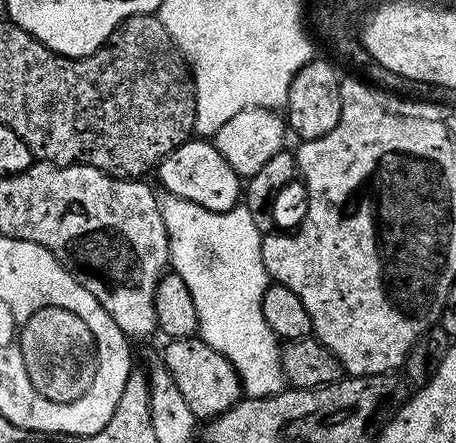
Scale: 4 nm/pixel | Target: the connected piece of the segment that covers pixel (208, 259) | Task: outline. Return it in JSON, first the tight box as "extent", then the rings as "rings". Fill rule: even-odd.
{"extent":[160,195,286,397],"rings":[[[165,195],[160,200],[160,213],[162,222],[166,222],[171,267],[182,278],[182,282],[186,282],[190,298],[194,298],[200,339],[232,363],[240,376],[245,397],[272,396],[281,391],[286,384],[280,361],[281,345],[270,326],[266,326],[266,318],[262,314],[262,294],[268,288],[270,277],[262,262],[262,234],[258,226],[254,226],[254,218],[248,207],[237,206],[229,212],[211,212],[189,200]]]}

